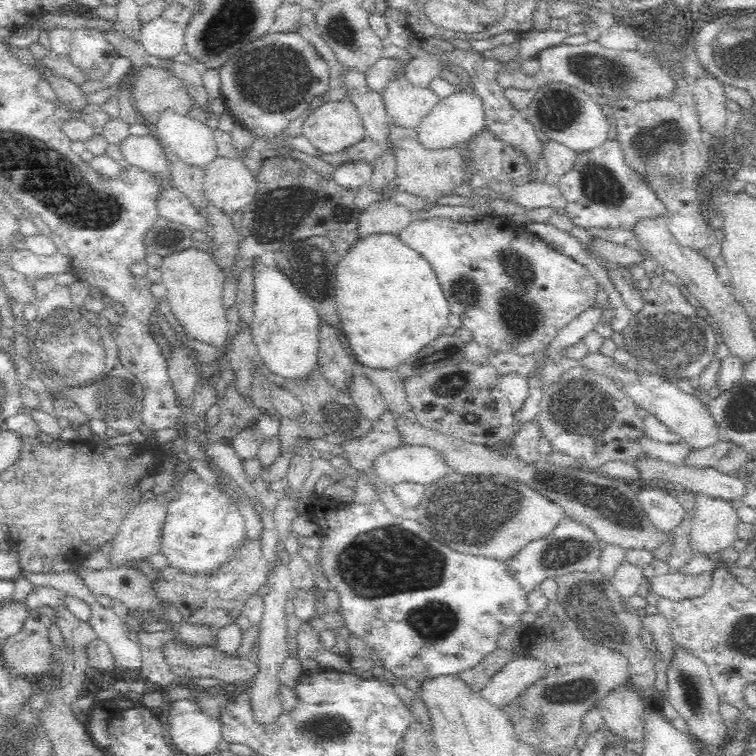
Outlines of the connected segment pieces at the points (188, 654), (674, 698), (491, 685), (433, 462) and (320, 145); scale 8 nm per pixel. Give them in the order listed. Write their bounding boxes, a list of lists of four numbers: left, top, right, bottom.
[[158,636,258,685],[666,649,727,748],[478,657,547,708],[374,445,450,484],[302,100,366,155]]

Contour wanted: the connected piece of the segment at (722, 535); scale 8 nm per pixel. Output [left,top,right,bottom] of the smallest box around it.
[690,493,740,560]

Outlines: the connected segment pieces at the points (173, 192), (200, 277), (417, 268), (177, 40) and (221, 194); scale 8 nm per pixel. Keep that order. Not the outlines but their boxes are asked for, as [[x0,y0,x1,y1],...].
[[155,186,202,230],[159,247,232,349],[335,232,449,368],[141,16,186,61],[205,157,257,215]]

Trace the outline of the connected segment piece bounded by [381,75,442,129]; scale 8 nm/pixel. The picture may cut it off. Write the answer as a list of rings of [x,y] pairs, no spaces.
[[[405,75],[390,81],[381,93],[387,118],[402,128],[417,128],[420,121],[442,100],[429,86],[412,86]]]

